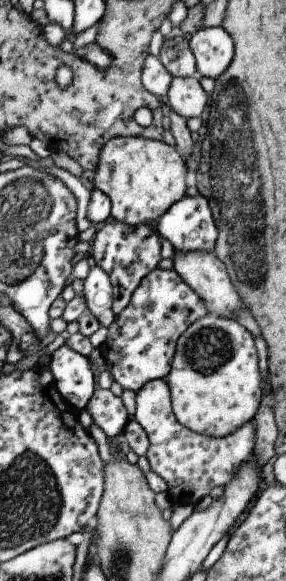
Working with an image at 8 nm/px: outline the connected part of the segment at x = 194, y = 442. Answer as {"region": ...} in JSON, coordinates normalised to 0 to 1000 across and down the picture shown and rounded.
{"region":[[[570,652],[514,656],[472,676],[462,721],[514,749],[521,768],[507,787],[524,809],[580,828],[580,852],[598,867],[678,871],[734,849],[741,838],[783,838],[885,780],[892,744],[881,723],[776,756],[685,749],[636,735],[601,711],[587,664]]]}

